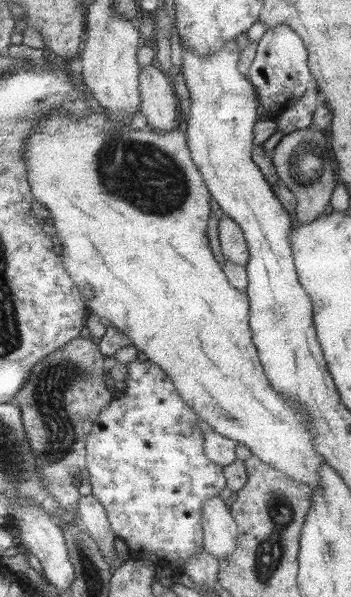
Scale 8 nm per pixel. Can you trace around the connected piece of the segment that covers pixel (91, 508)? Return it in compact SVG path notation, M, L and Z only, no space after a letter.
M91 494L81 495L76 510L79 513L77 522L82 523L84 530L98 544L103 559L111 564L116 557L113 549L114 534L102 504Z

